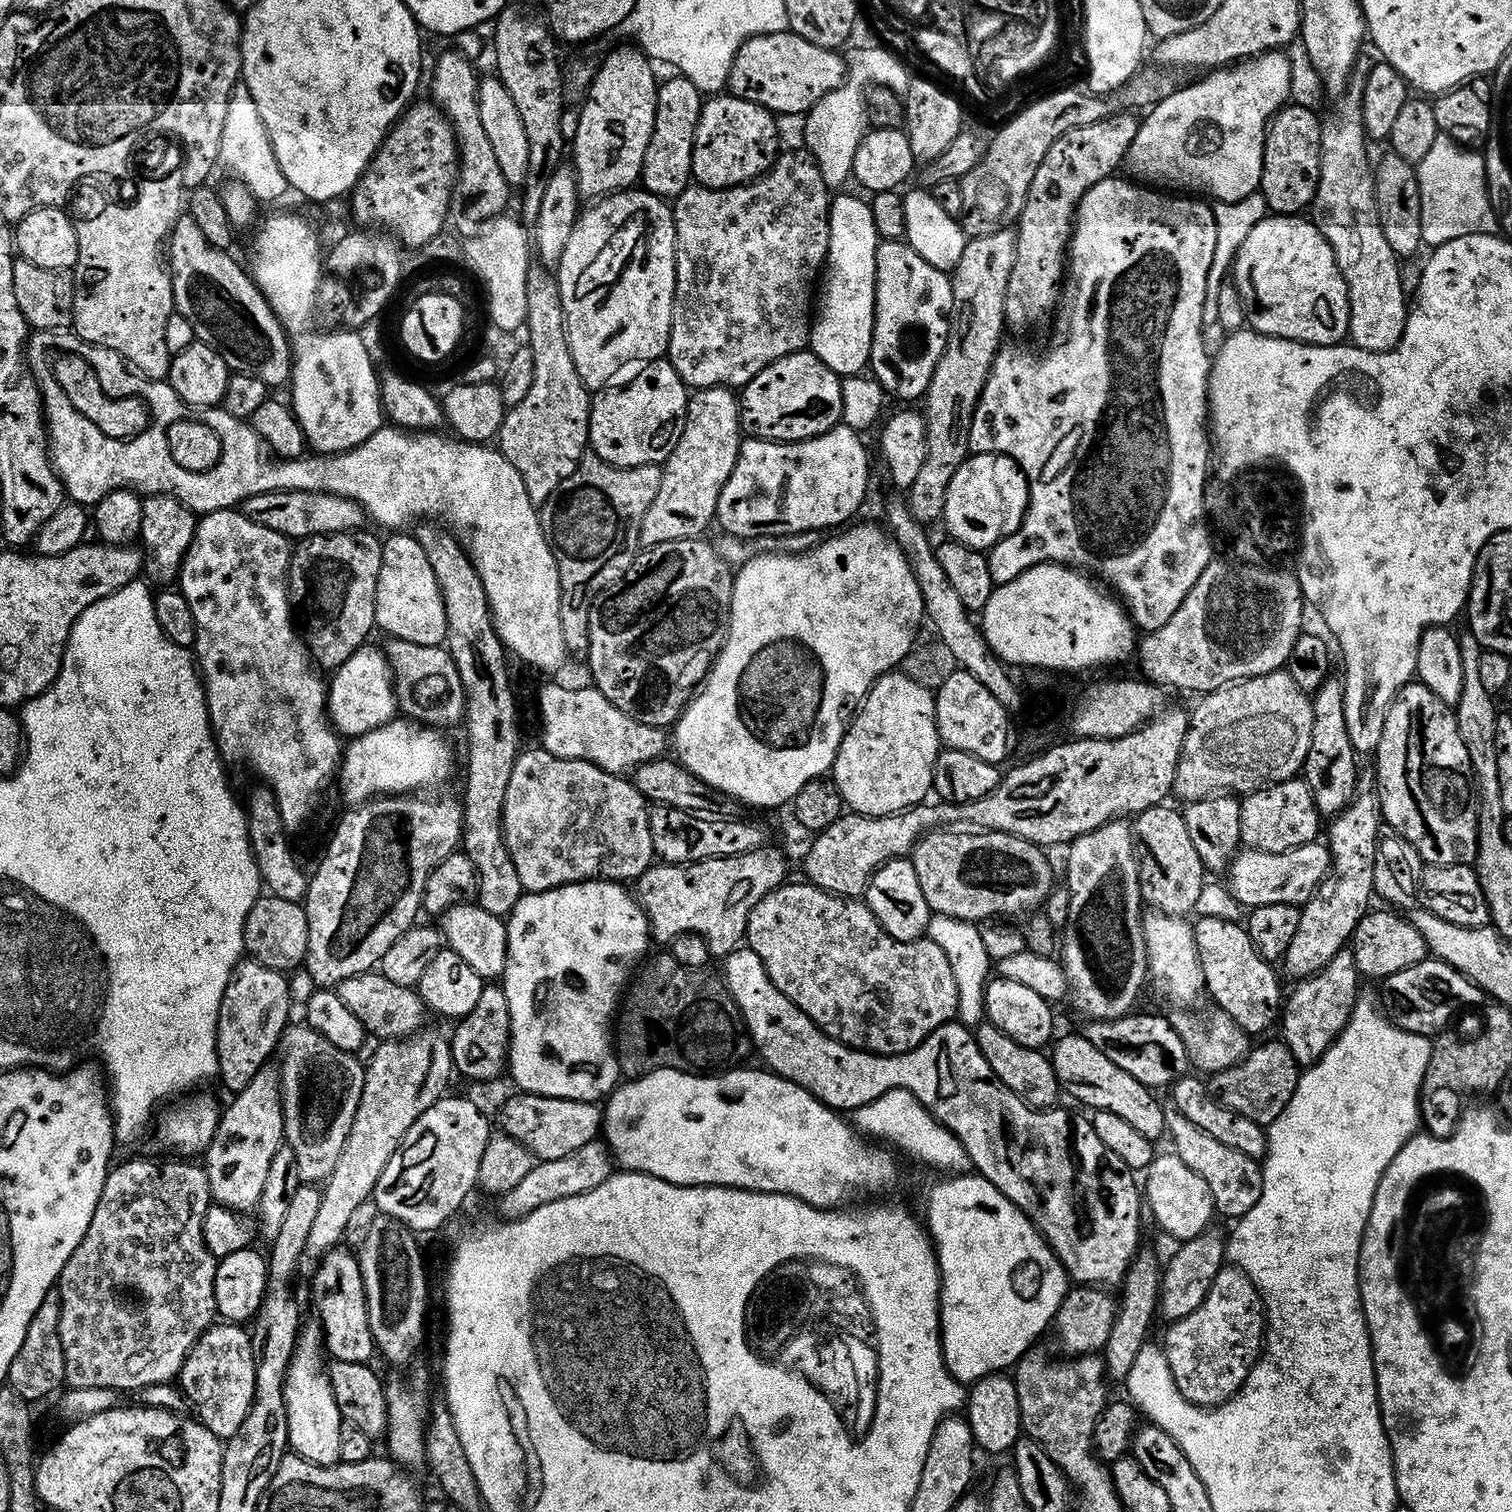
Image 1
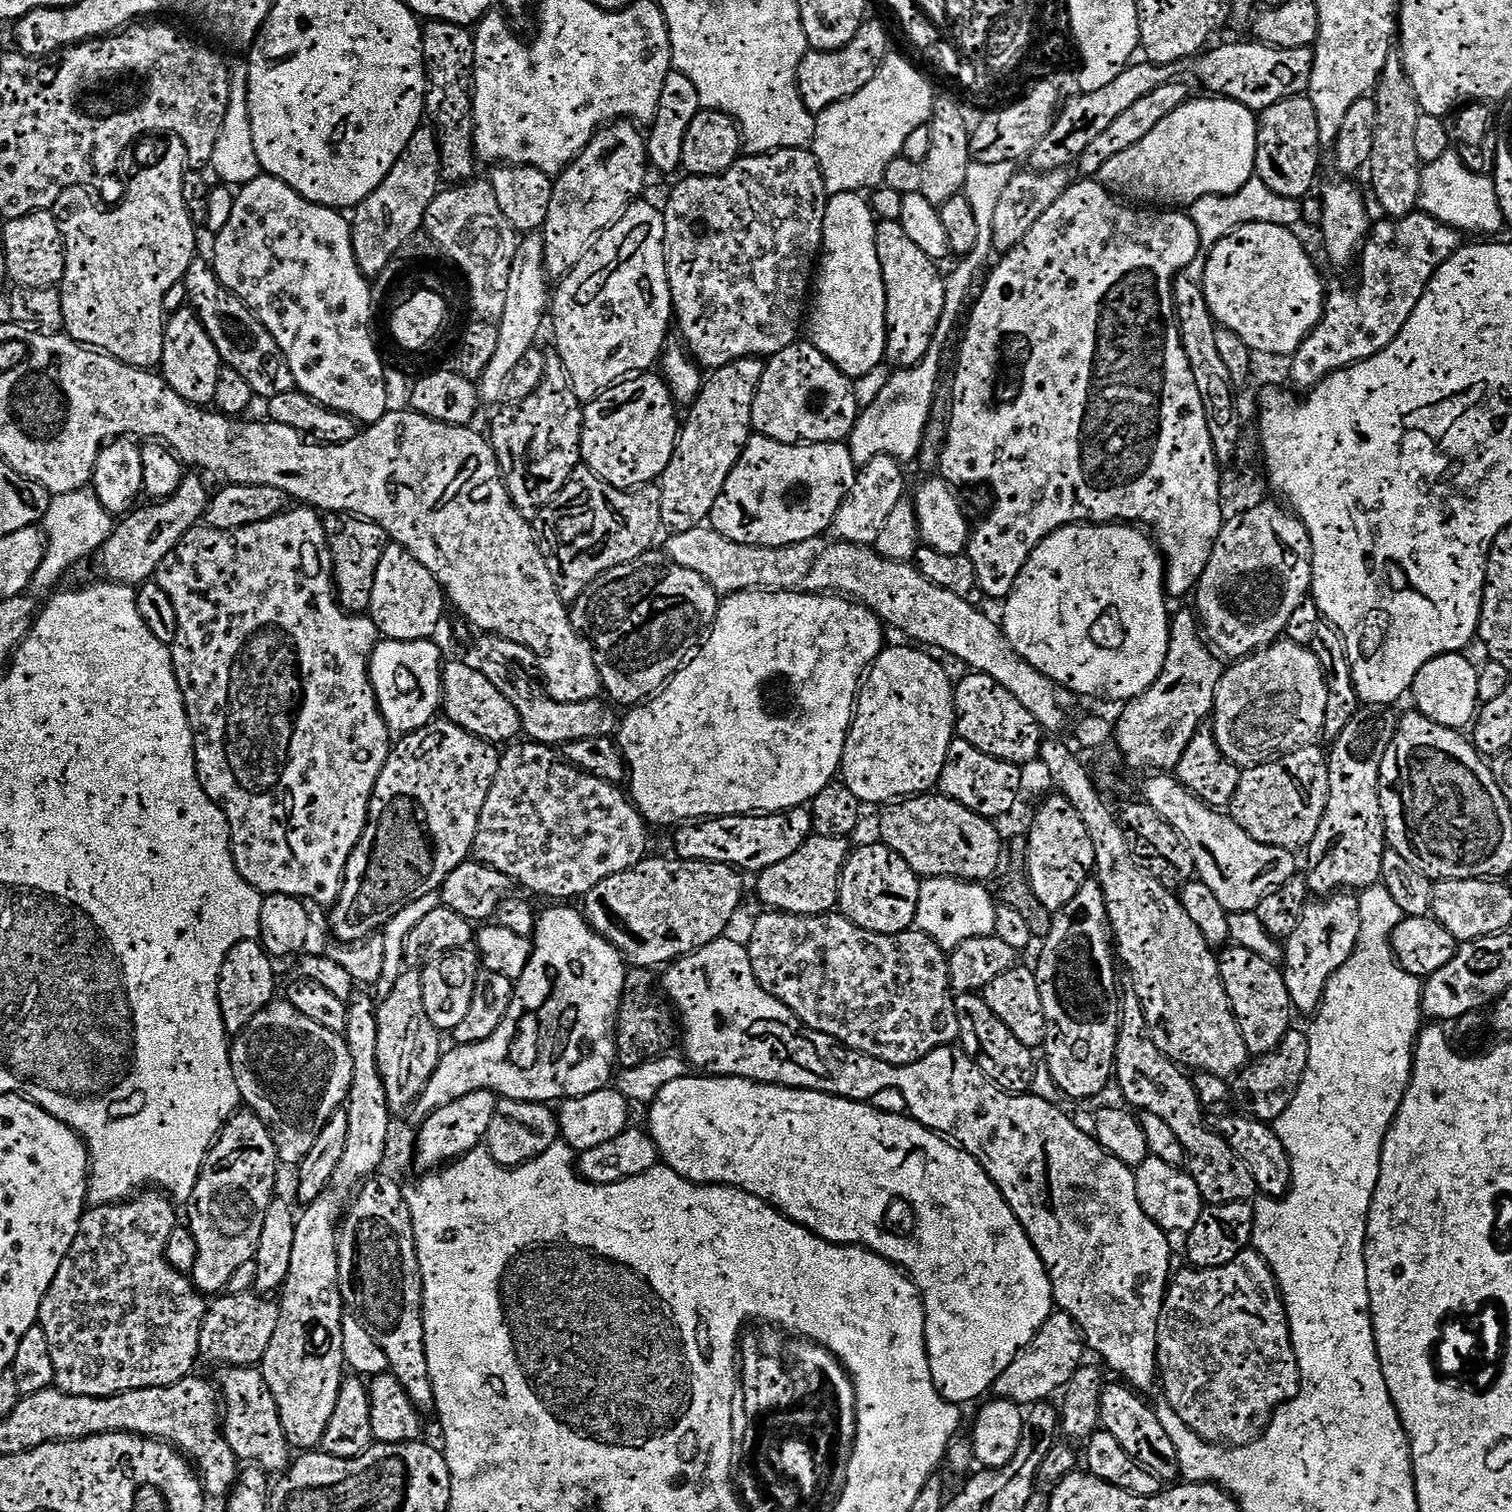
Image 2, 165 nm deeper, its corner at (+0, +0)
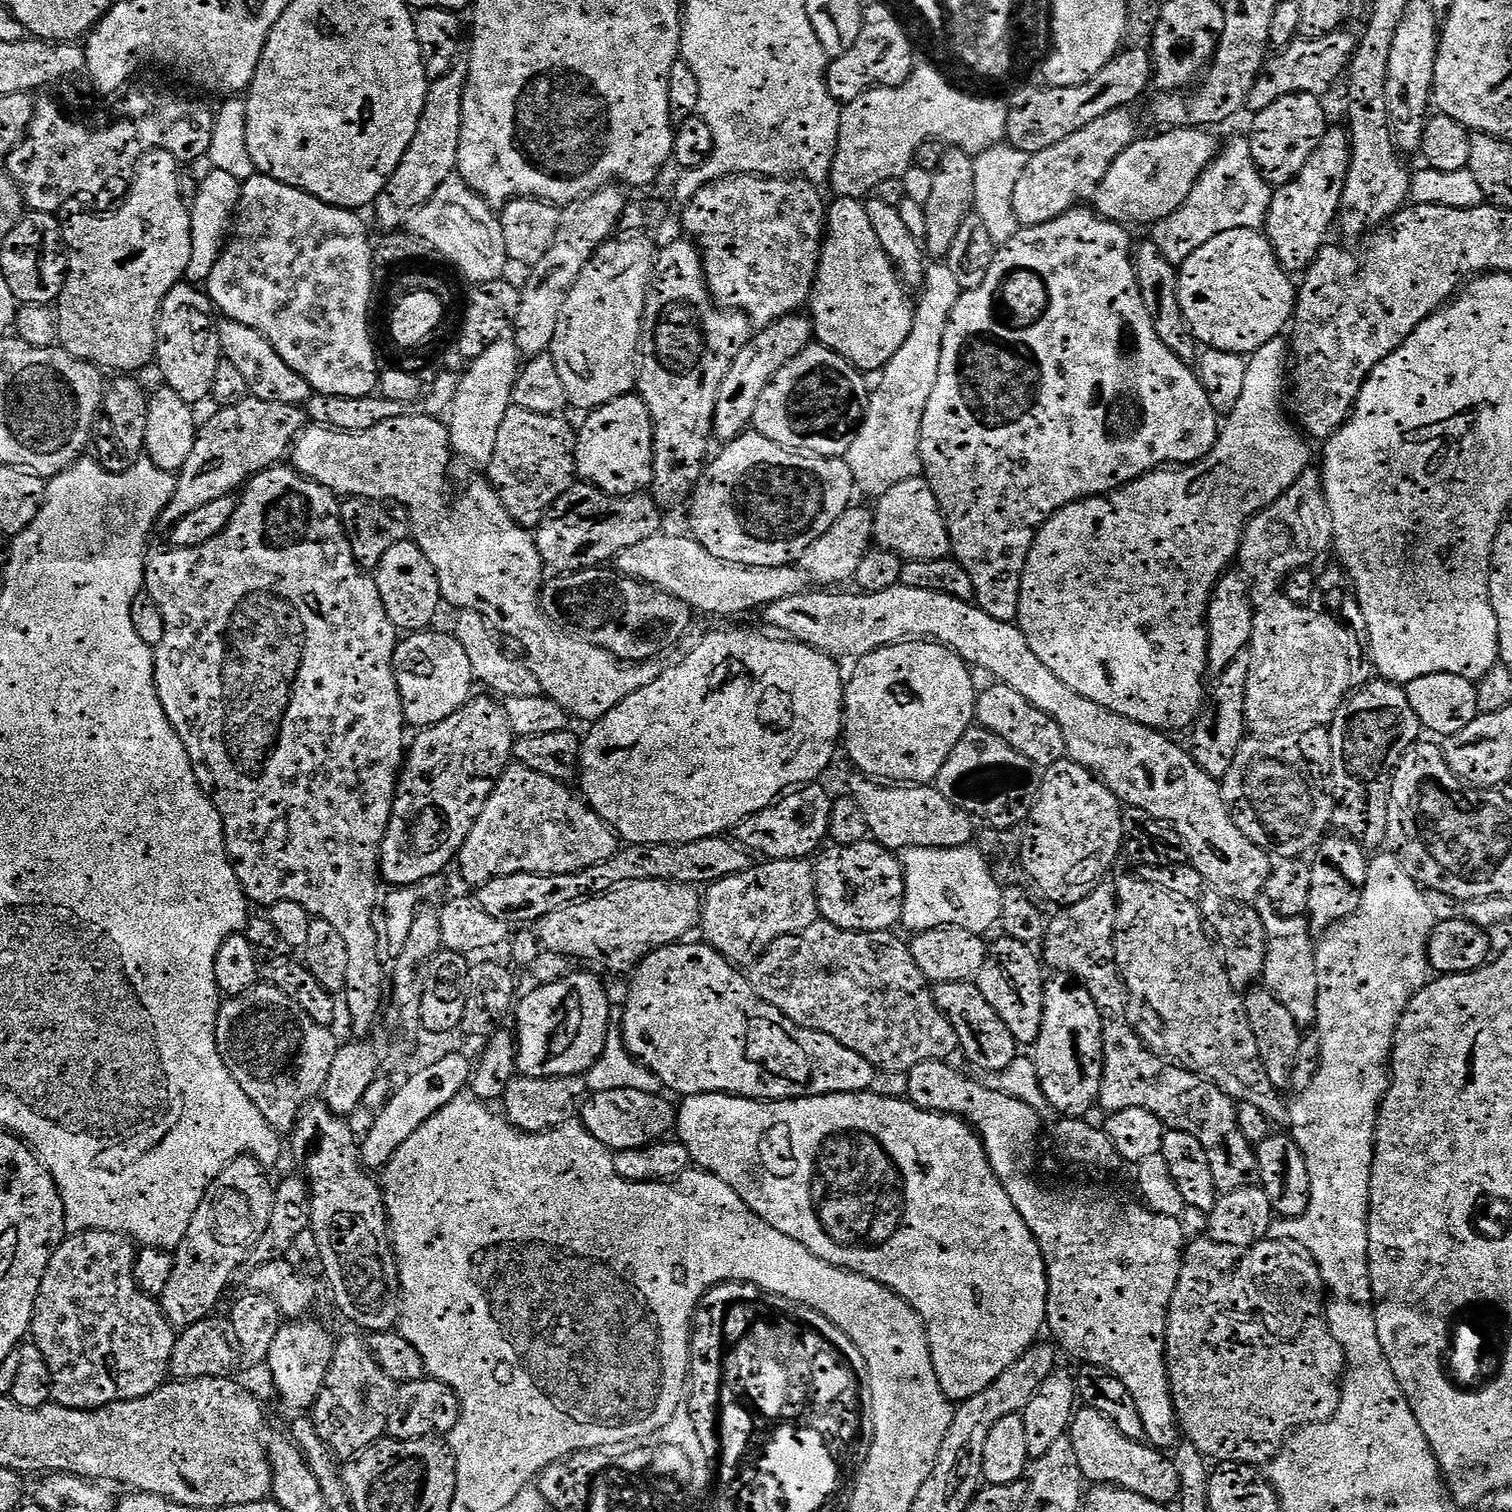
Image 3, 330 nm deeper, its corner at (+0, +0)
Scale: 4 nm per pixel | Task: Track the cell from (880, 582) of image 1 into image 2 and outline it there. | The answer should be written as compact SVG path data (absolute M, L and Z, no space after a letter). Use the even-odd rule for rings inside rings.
M753 590L725 595L720 600L720 608L716 612L715 622L712 623L712 631L708 633L695 655L684 667L675 672L672 679L651 700L629 707L625 711L628 713L619 721L618 745L621 755L624 756L624 763L630 769L630 783L632 782L630 799L640 811L640 815L652 826L655 824L676 826L681 822L695 822L714 816L750 816L770 812L789 812L791 808L811 805L812 799L827 784L837 779L848 730L852 727L858 693L862 687L862 677L886 647L884 632L886 633L886 628L879 616L875 616L863 604L853 602L839 594ZM768 676L784 676L784 680L792 684L792 692L796 692L796 708L804 708L804 712L796 712L796 716L788 716L788 720L772 720L772 716L764 712L764 704L760 704L760 684L764 684Z

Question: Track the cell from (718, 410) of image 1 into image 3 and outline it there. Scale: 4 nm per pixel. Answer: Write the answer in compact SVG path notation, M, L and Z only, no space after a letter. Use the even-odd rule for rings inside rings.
M793 314L772 324L763 325L753 335L752 340L746 342L746 346L742 346L738 358L734 358L734 366L730 366L730 374L722 378L722 386L718 390L718 402L712 423L717 441L736 440L743 432L749 431L758 398L761 397L767 384L791 359L802 354L802 350L806 350L813 340L811 319L804 314Z

